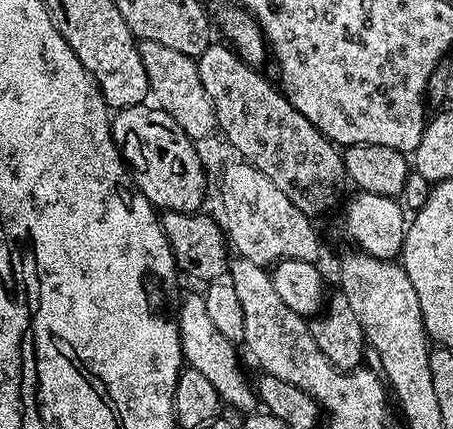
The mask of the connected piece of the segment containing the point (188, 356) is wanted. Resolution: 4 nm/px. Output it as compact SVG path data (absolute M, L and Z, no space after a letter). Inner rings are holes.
M202 294L187 295L183 299L183 304L177 311L177 322L179 325L179 340L183 350L183 358L186 366L197 369L217 389L220 400L231 407L240 407L243 413L250 412L253 405L256 406L256 388L252 380L247 380L245 372L239 368L239 359L235 356L236 344L229 342L213 321L209 321L209 309L205 309L205 301ZM251 407L251 408L250 408Z

